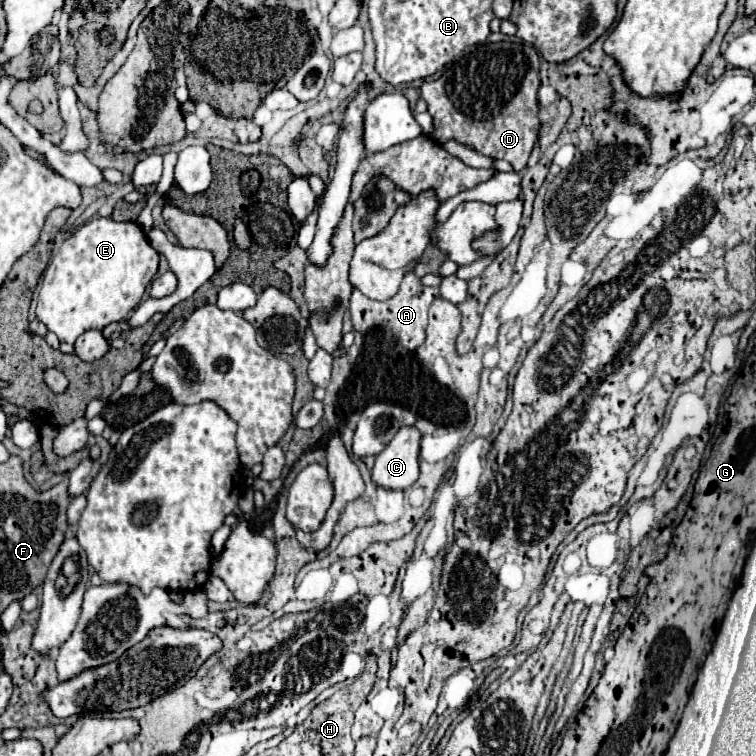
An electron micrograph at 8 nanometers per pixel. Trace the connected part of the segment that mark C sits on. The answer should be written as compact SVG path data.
M402 426L392 442L376 456L372 480L390 490L406 490L420 472L420 432L416 426Z

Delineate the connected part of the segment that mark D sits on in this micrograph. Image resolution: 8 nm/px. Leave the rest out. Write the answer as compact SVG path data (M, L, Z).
M496 42L496 44L480 44L474 50L466 52L460 60L452 62L444 68L442 76L436 80L426 80L422 84L422 98L428 104L428 112L432 116L434 132L430 134L440 144L448 140L456 140L484 156L506 160L512 164L514 172L526 168L534 142L538 138L538 52L530 44L516 44L516 42Z

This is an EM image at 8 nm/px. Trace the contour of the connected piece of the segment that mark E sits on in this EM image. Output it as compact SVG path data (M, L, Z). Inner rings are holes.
M96 218L76 230L68 240L64 240L60 252L50 260L42 276L36 316L40 322L46 324L48 330L52 330L60 338L60 342L74 344L74 340L86 330L102 330L106 324L120 322L122 318L126 318L140 304L146 286L158 272L158 262L160 254L150 246L144 230L136 222Z

